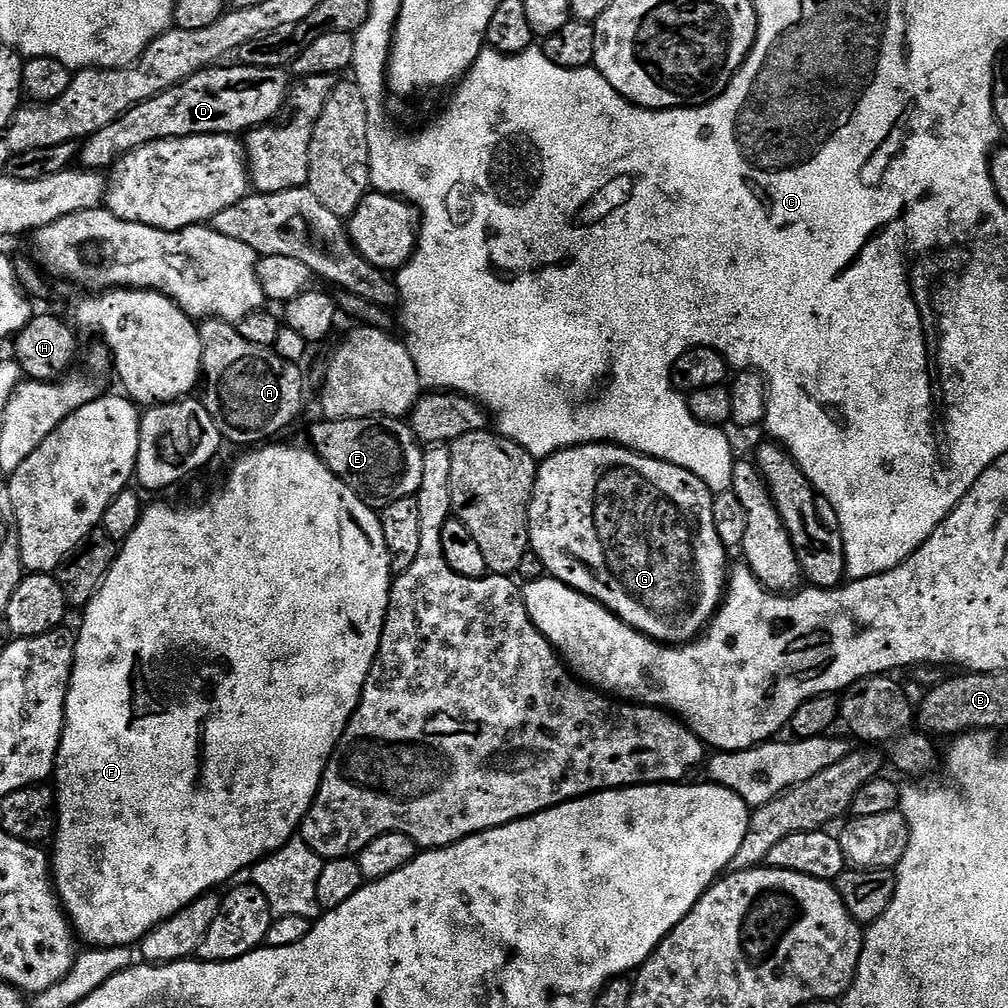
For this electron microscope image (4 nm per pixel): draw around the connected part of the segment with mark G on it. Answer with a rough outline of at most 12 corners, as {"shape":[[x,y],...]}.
{"shape":[[539,461],[545,573],[661,644],[705,631],[729,549],[690,470]]}

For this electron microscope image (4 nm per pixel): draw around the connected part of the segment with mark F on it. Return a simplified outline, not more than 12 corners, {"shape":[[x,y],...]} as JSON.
{"shape":[[268,442],[83,609],[50,872],[143,940],[293,839],[377,509]]}

